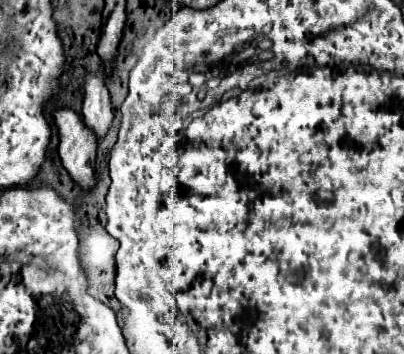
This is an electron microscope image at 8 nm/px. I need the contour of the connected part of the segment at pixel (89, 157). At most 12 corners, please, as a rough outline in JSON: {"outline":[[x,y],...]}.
{"outline":[[68,106],[52,110],[58,154],[76,184],[94,184],[96,134]]}

